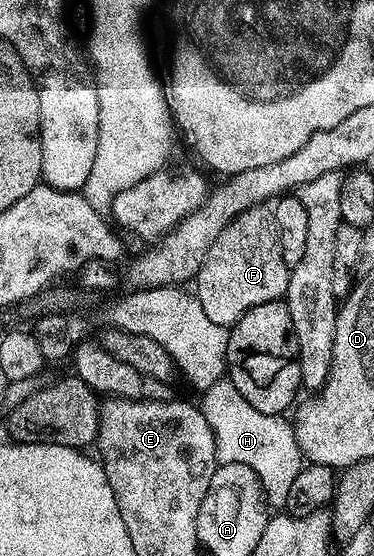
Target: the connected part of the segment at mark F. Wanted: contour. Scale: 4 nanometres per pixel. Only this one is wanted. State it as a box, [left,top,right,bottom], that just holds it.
[195,205,291,328]

